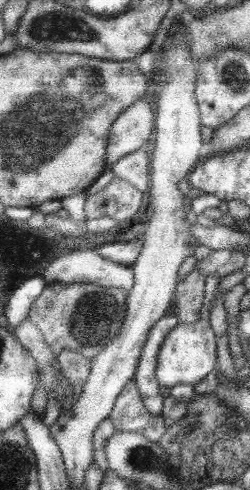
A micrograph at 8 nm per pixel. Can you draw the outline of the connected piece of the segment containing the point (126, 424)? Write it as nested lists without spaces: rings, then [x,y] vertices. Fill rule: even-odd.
[[[128,381],[115,399],[108,419],[113,431],[134,432],[144,439],[157,444],[157,439],[164,433],[162,416],[150,415],[143,406],[140,394],[133,381]]]

